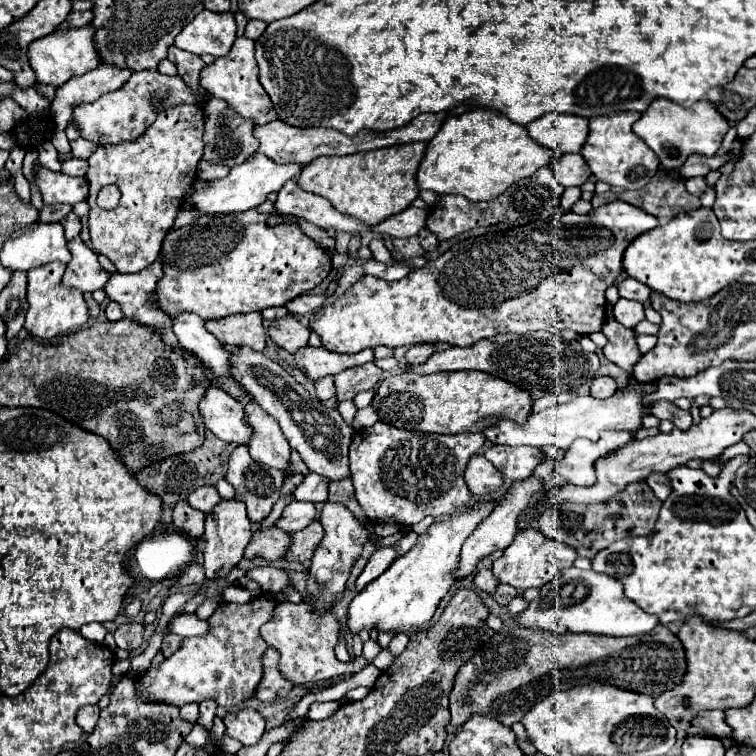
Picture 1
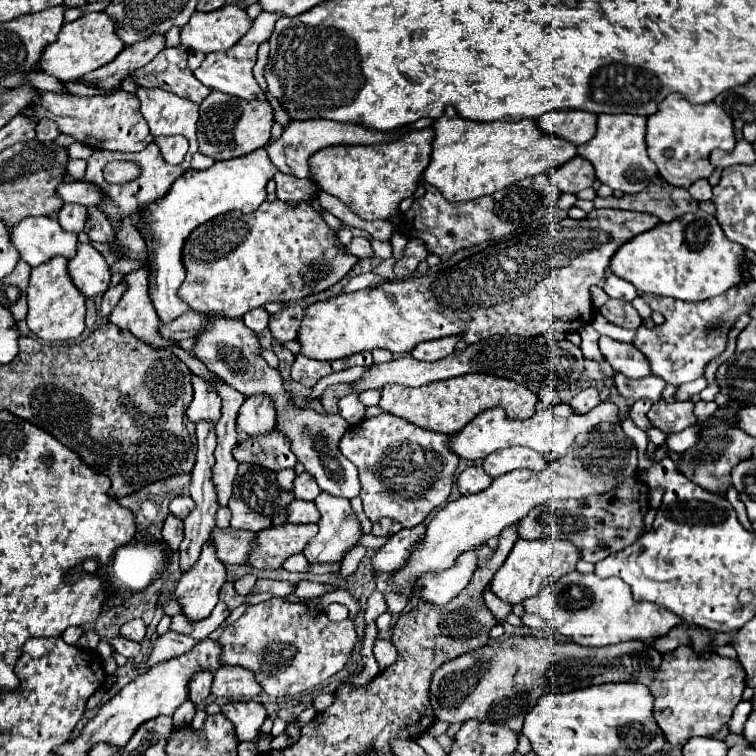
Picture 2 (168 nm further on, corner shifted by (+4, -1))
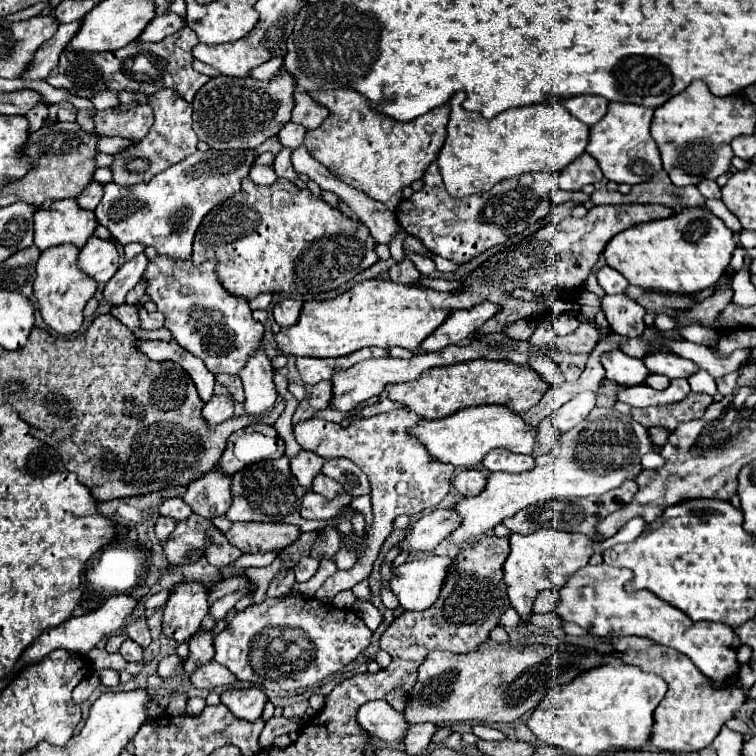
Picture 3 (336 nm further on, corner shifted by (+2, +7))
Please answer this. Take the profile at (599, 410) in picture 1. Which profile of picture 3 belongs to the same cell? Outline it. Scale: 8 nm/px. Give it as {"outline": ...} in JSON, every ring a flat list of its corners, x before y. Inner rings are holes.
{"outline":[[482,405,482,407,460,409,458,413,452,413,450,417,438,421,428,421,428,419,418,421,418,425,410,427,408,433,414,435,414,439,426,447,426,451,434,461,450,463,462,469,472,469,486,457,490,449,496,447,530,455,536,445,538,427,526,425,520,415,516,415,504,405]]}

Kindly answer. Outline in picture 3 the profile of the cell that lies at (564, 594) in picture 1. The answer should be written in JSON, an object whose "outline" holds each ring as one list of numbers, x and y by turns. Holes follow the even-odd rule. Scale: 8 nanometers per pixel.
{"outline":[[586,565,576,571,568,583,558,591,556,613,564,621,572,621,584,627,590,635,598,637,620,637,636,635,646,637,658,645,666,645,686,655,716,689,740,685,738,679,738,659,736,651,742,647,740,637,728,625,714,621,692,623,690,617,682,615,680,609,668,605,666,601,654,597,650,591,630,591,628,583,632,579,630,569,610,567,610,565]]}

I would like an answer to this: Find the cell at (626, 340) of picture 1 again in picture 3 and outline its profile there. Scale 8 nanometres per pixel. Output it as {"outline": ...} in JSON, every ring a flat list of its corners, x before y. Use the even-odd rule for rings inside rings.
{"outline":[[652,353,652,355,644,357,644,365,652,373,666,375,668,379,678,379,678,377,688,379,690,373,698,371,696,363,682,359,682,357,676,357,676,355,670,355,670,353]]}

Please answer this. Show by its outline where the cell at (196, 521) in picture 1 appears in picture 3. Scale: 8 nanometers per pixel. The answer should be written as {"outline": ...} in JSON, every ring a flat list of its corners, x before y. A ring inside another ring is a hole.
{"outline":[[158,517,158,519,156,519,156,523,154,523,156,537,158,537,160,541,164,541,164,539,174,531,174,527,176,527,174,519,170,519,170,517]]}

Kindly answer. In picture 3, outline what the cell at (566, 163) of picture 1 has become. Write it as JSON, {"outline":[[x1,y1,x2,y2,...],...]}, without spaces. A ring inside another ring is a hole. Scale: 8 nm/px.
{"outline":[[588,153,580,155,560,173,560,189,564,191,578,191,588,183,598,183,598,181,602,181,602,171,596,159,590,157]]}

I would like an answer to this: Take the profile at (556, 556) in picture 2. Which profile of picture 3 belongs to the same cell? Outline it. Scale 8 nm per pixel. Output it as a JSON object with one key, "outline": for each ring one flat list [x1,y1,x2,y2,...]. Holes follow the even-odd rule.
{"outline":[[635,517,620,528,616,535,602,543,592,543,582,533,566,533,560,529,540,529,530,535,510,535,510,555,504,563,504,581,508,585,510,605,520,615,520,625,528,625,532,615,532,601,542,589,562,589,572,573,588,563,594,553,602,554,606,549,620,543,628,543,639,537,646,528,641,517]]}

